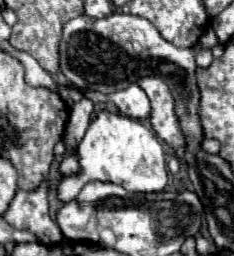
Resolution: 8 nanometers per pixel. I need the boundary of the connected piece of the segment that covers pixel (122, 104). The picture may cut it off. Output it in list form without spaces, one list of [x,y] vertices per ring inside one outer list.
[[[132,83],[128,89],[118,91],[114,95],[105,95],[93,90],[84,90],[82,95],[91,99],[94,103],[116,103],[120,113],[124,113],[124,115],[128,115],[132,119],[144,121],[144,119],[150,117],[150,99],[146,97],[146,93],[136,83]]]

